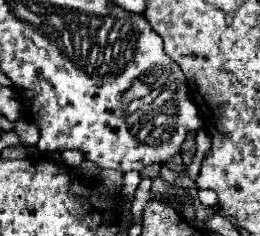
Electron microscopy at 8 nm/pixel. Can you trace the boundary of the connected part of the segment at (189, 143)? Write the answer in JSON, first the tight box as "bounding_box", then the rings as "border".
{"bounding_box":[181,132,195,166],"border":[[[191,132],[191,134],[185,138],[183,146],[181,146],[181,158],[183,158],[183,164],[187,166],[187,164],[193,160],[193,156],[195,156],[195,132]]]}

